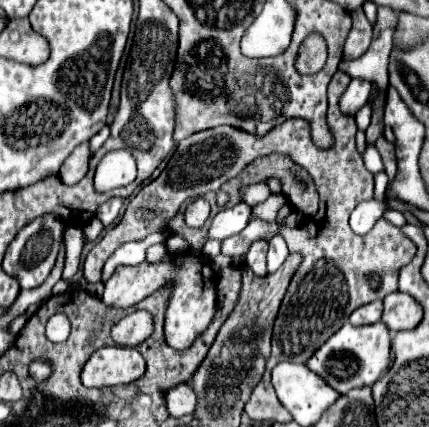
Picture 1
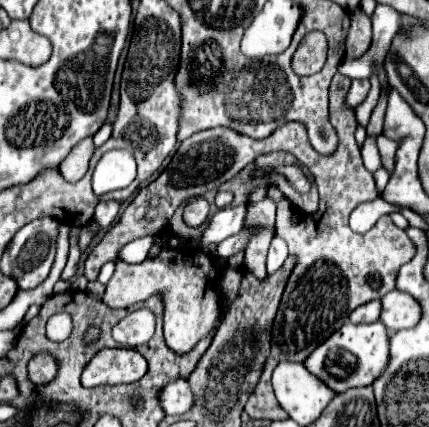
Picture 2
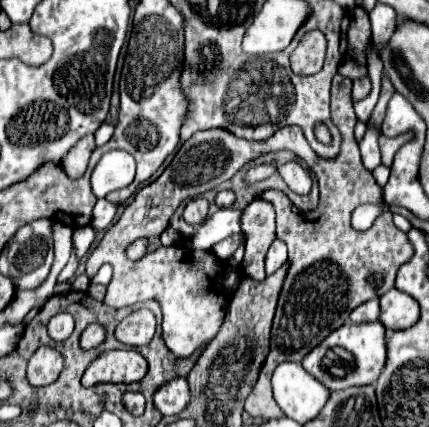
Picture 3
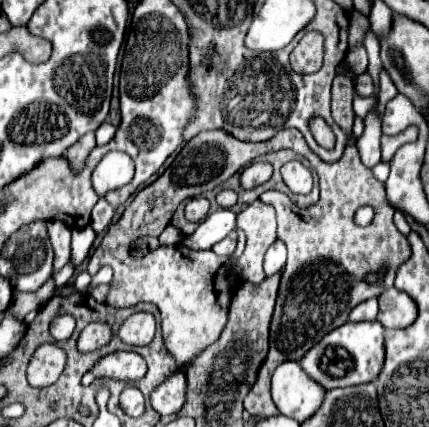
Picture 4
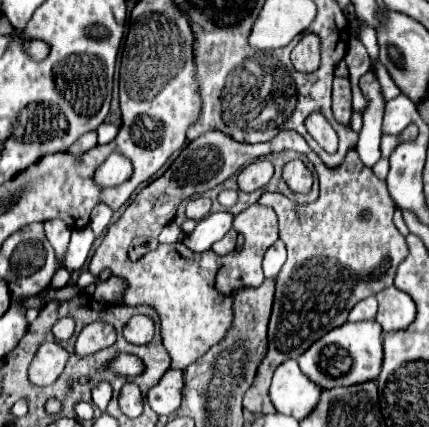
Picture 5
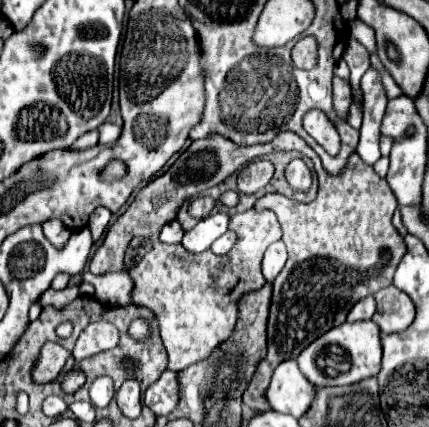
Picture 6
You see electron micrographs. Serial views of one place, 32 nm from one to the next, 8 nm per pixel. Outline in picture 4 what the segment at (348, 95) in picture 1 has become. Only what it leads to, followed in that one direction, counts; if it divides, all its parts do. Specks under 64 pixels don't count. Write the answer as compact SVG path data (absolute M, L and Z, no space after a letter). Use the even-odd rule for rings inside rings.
M362 74L358 80L356 80L356 90L360 96L368 98L368 96L374 96L374 82L370 78L370 74Z

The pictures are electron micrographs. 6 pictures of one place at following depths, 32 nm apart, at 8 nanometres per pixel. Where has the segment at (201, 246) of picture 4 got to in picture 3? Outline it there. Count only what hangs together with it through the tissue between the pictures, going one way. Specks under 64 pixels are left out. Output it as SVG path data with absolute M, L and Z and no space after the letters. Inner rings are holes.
M218 208L200 224L196 234L186 240L186 246L194 250L210 250L216 242L240 232L240 214L242 210Z

